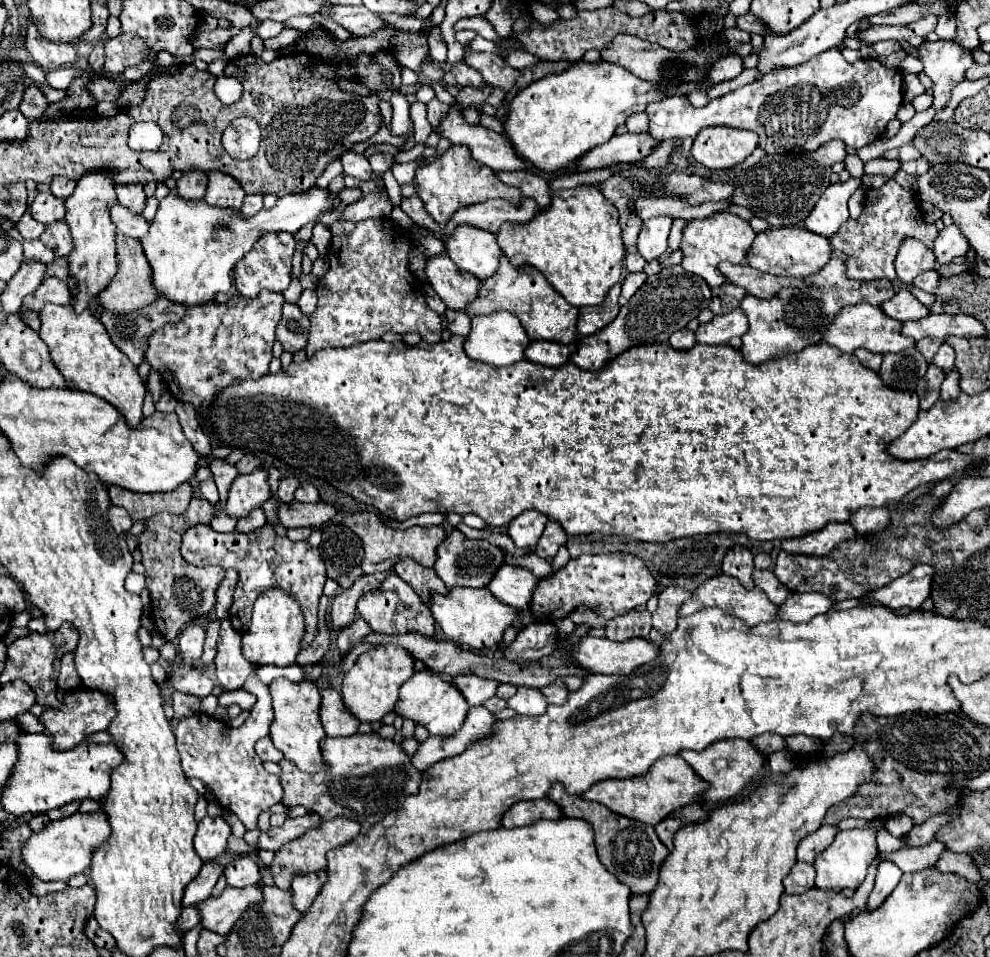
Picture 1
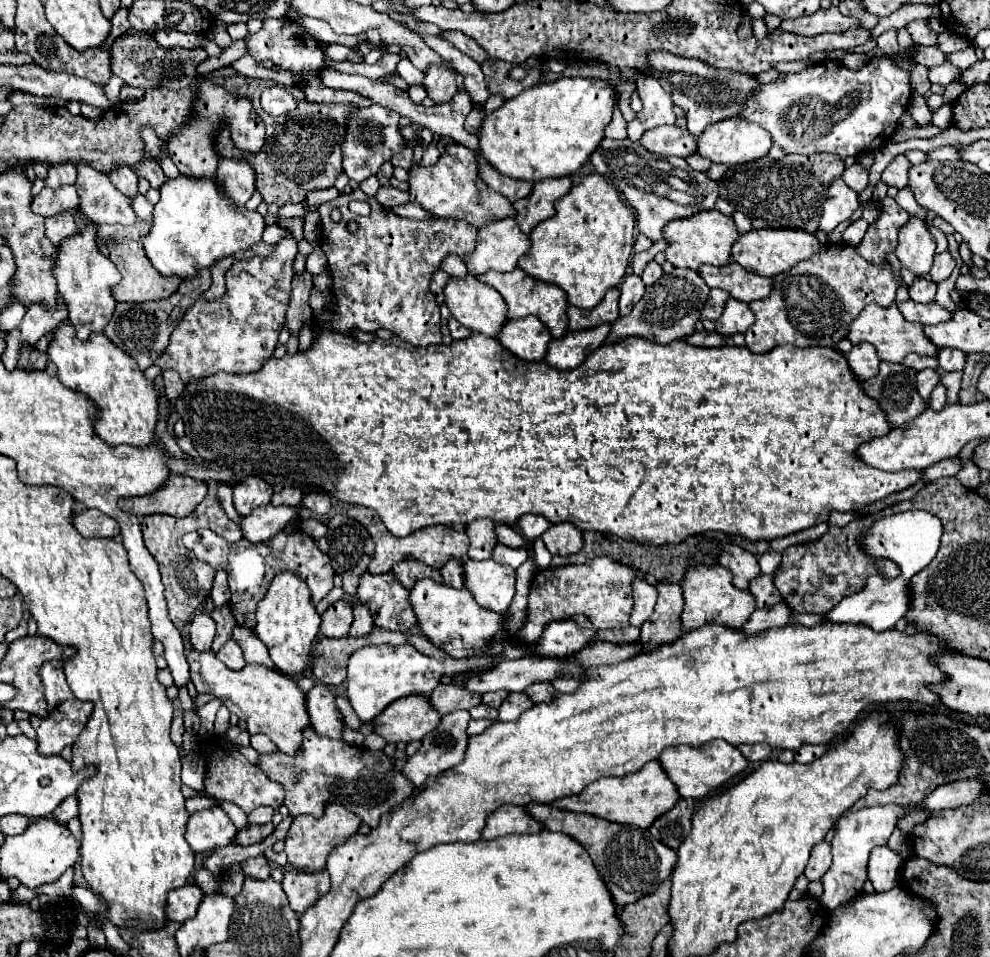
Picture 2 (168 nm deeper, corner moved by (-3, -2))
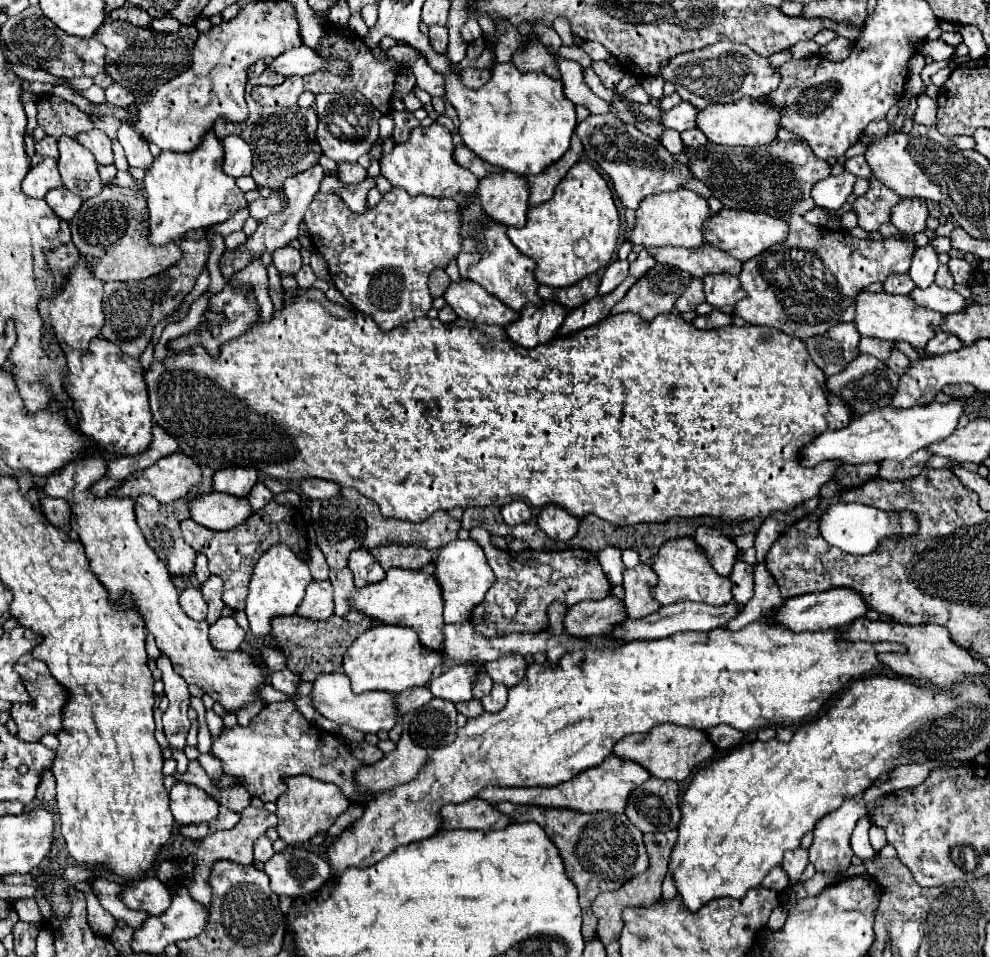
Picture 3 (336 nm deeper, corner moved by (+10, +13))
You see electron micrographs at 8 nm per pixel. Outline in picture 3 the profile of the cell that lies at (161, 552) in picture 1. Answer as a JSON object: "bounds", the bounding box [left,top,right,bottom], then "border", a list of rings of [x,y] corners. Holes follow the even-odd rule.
{"bounds":[136,495,196,575],"border":[[[140,495],[136,497],[136,521],[148,541],[148,545],[156,551],[156,555],[168,563],[168,571],[172,575],[190,575],[194,569],[194,561],[196,561],[196,551],[184,541],[182,533],[180,533],[180,521],[188,519],[188,507],[186,507],[188,499],[182,497],[170,505],[162,505],[158,503],[154,497],[150,495]]]}

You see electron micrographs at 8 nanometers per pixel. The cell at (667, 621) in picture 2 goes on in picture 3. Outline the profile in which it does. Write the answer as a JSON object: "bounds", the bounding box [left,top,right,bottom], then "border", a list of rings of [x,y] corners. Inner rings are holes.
{"bounds":[624,565,660,619],"border":[[[636,565],[624,569],[624,605],[630,619],[646,617],[660,609],[660,603],[652,599],[652,587],[656,585],[656,573],[648,565]]]}

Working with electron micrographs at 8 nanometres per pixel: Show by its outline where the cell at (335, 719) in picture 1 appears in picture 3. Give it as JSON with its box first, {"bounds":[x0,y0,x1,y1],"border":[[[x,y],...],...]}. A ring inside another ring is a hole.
{"bounds":[270,669,300,695],"border":[[[288,669],[272,671],[270,673],[270,685],[278,691],[284,691],[286,695],[296,695],[296,685],[300,683],[300,677],[296,673],[290,673]]]}

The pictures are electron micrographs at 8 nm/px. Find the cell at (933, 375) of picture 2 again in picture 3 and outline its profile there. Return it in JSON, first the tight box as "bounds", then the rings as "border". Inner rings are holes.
{"bounds":[886,349,910,375],"border":[[[894,349],[894,351],[890,353],[890,357],[886,359],[886,363],[888,363],[888,369],[892,369],[896,375],[902,375],[902,373],[908,369],[910,359],[908,359],[904,353],[900,353],[898,349]]]}

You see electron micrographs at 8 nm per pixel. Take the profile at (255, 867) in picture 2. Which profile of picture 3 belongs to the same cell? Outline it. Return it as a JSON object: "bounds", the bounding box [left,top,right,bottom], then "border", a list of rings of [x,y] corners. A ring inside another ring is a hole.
{"bounds":[254,835,274,863],"border":[[[262,835],[262,837],[256,841],[256,845],[254,845],[254,859],[256,859],[256,861],[266,863],[272,855],[274,855],[272,841],[270,841],[266,835]]]}

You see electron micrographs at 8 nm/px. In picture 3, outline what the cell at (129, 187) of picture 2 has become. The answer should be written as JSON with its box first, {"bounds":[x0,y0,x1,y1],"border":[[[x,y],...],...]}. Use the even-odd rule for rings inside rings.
{"bounds":[76,129,112,165],"border":[[[90,129],[90,131],[76,135],[76,139],[80,145],[84,145],[94,155],[96,163],[100,165],[112,163],[112,143],[106,133],[102,133],[100,129]]]}

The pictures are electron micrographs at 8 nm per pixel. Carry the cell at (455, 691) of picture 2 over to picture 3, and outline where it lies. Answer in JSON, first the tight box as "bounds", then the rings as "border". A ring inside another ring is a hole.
{"bounds":[394,687,432,717],"border":[[[426,687],[408,689],[408,693],[398,693],[394,697],[394,703],[396,703],[396,709],[398,709],[398,717],[402,717],[404,713],[414,711],[414,709],[426,705],[428,699],[432,699],[432,693]]]}

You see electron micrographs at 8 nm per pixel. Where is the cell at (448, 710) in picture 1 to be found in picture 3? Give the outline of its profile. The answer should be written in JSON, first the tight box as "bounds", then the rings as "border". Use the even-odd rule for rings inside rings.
{"bounds":[310,673,396,733],"border":[[[320,673],[312,683],[310,691],[312,707],[338,725],[350,725],[362,733],[378,733],[380,729],[390,731],[396,725],[396,709],[394,709],[394,695],[388,693],[362,693],[354,695],[348,677],[344,673]]]}

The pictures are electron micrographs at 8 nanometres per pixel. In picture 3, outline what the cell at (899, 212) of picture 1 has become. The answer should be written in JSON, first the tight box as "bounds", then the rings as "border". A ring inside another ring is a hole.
{"bounds":[852,179,900,231],"border":[[[872,179],[868,191],[852,205],[852,211],[858,215],[858,227],[864,231],[878,231],[882,223],[890,221],[890,211],[898,201],[900,197],[894,191],[878,179]]]}

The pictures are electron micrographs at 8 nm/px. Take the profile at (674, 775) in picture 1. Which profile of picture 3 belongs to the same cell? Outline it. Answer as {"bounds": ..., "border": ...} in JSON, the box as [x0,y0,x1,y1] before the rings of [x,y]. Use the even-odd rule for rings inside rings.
{"bounds":[478,757,650,813],"border":[[[606,757],[598,767],[586,769],[584,773],[576,775],[574,779],[560,783],[556,787],[532,787],[532,789],[504,789],[504,787],[484,787],[478,797],[496,805],[500,801],[510,801],[514,805],[538,805],[538,807],[566,807],[580,813],[622,813],[628,801],[628,795],[634,787],[640,787],[646,779],[650,779],[648,771],[642,769],[638,763],[622,761],[618,757]]]}

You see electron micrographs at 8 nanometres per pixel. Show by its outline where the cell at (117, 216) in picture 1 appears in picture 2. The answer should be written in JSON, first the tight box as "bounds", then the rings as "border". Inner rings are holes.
{"bounds":[77,164,137,226],"border":[[[79,164],[79,178],[77,178],[77,192],[79,192],[79,210],[93,222],[93,224],[123,224],[131,226],[137,222],[137,214],[133,212],[129,198],[125,198],[111,180],[93,170],[87,164]]]}

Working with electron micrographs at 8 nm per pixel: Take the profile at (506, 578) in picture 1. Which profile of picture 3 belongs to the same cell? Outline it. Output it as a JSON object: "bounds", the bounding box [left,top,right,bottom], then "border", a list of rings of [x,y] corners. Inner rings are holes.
{"bounds":[434,539,496,623],"border":[[[456,539],[444,545],[444,549],[438,549],[434,565],[436,565],[434,577],[442,587],[442,597],[444,597],[444,621],[446,623],[468,621],[472,609],[484,599],[486,591],[496,581],[492,569],[488,567],[484,551],[472,539],[466,539],[466,541]]]}

